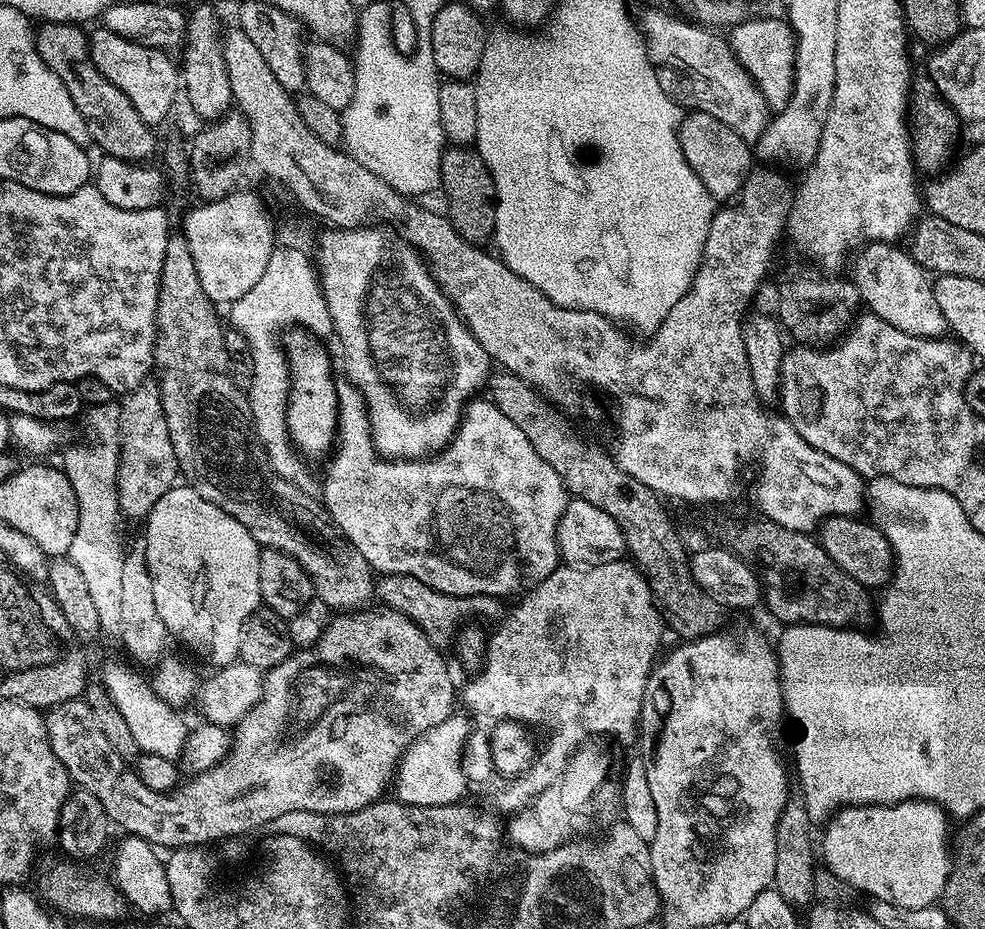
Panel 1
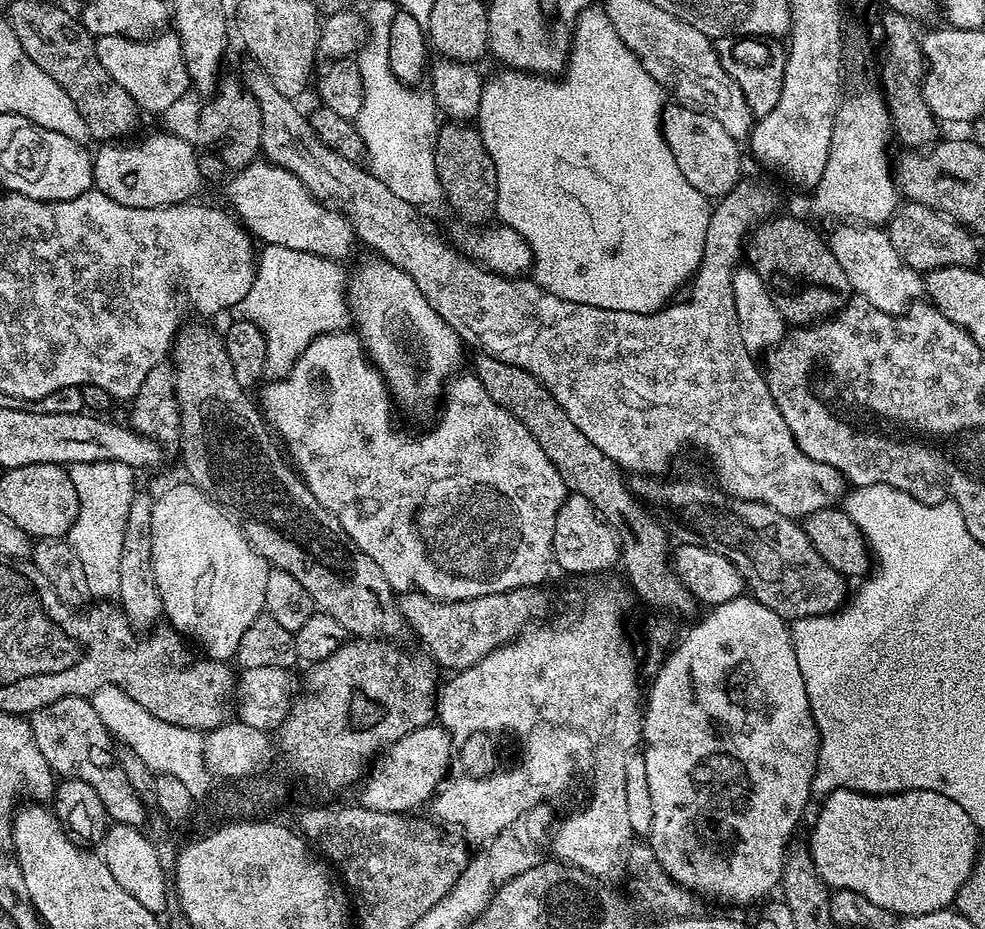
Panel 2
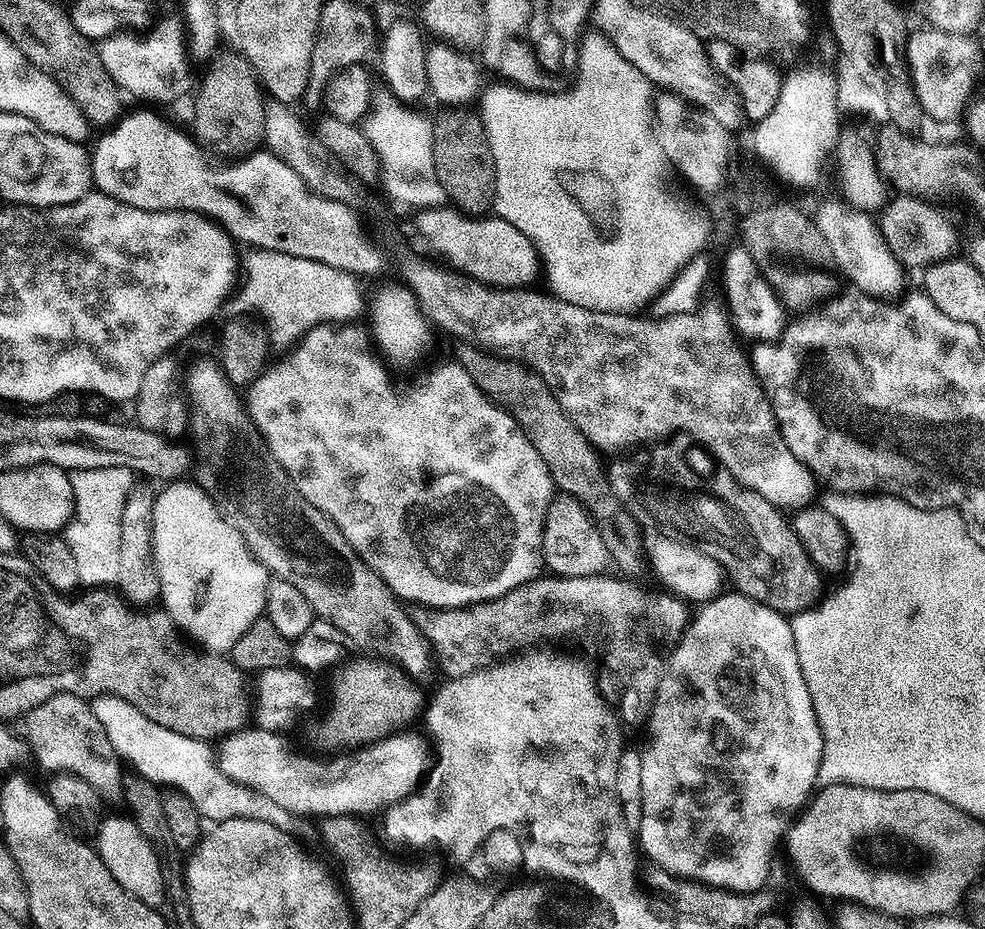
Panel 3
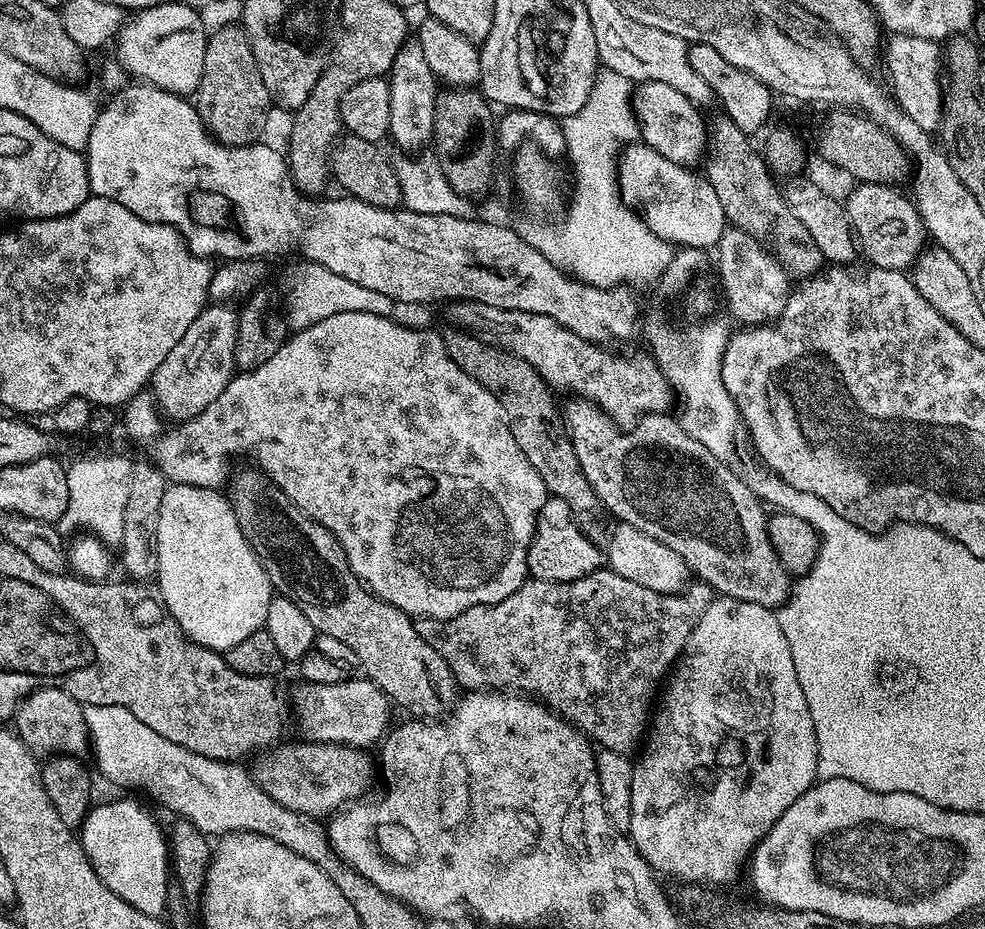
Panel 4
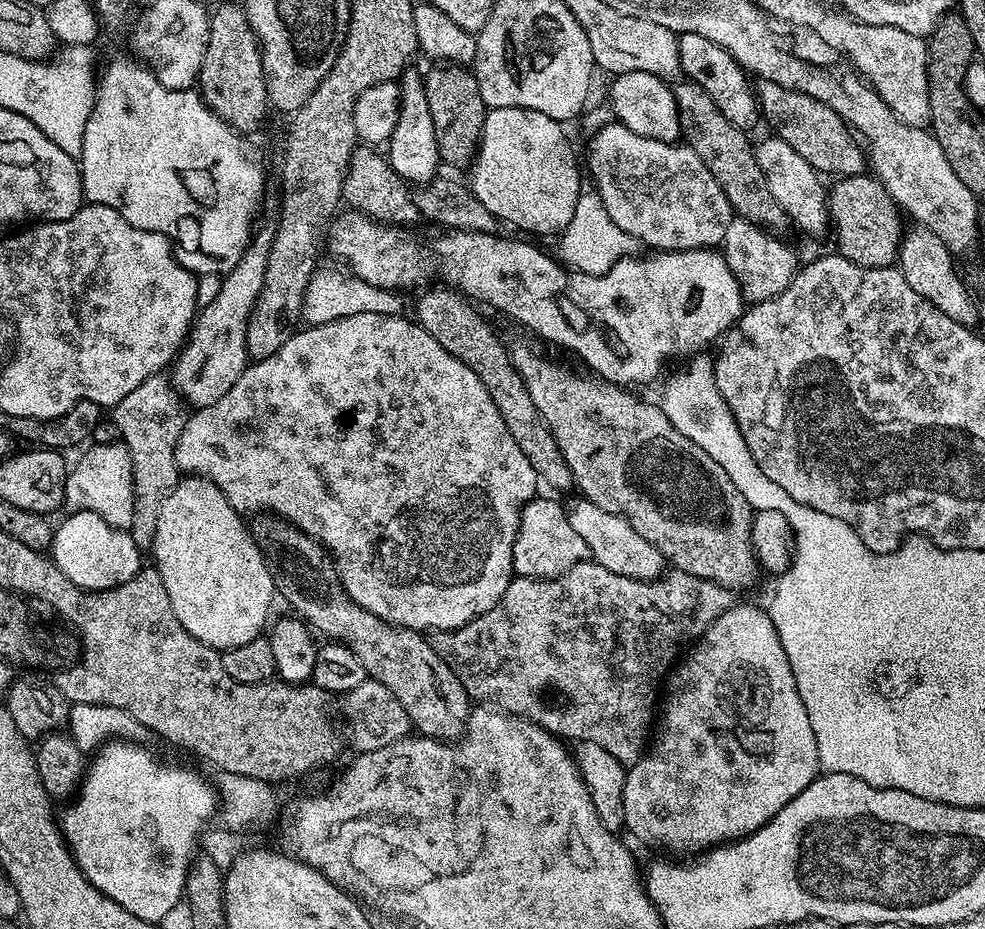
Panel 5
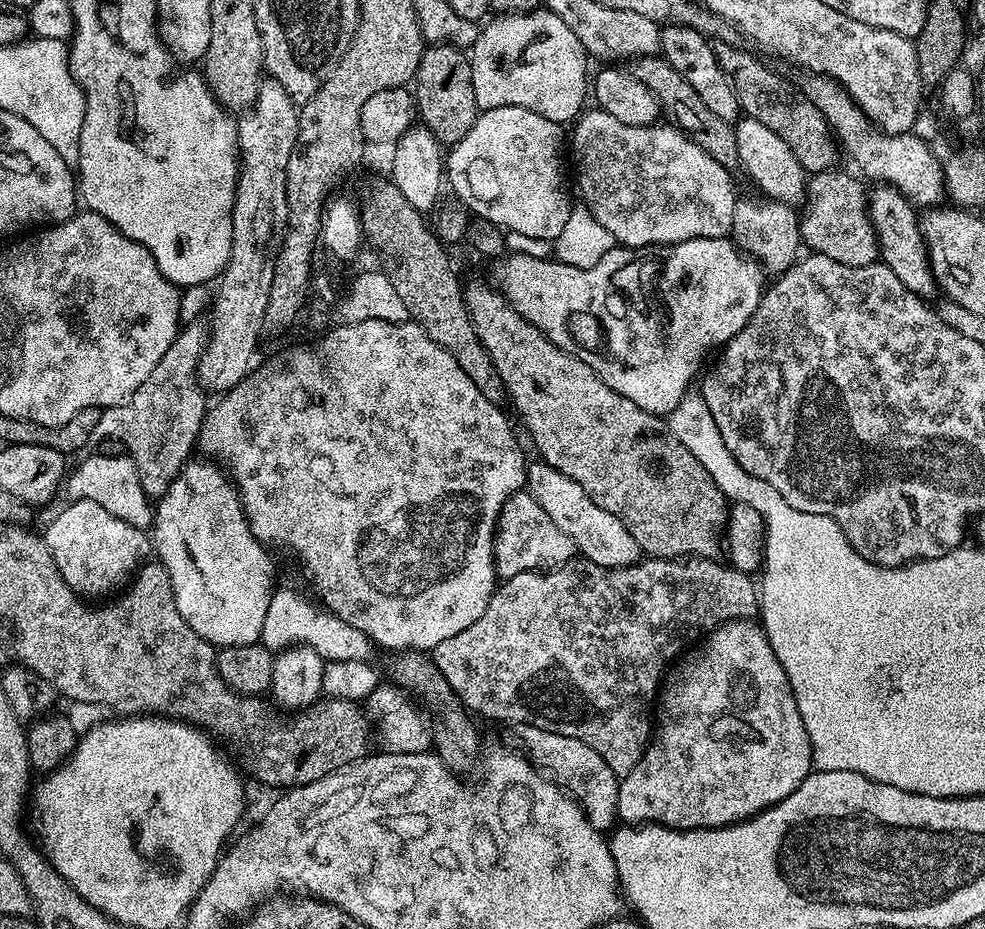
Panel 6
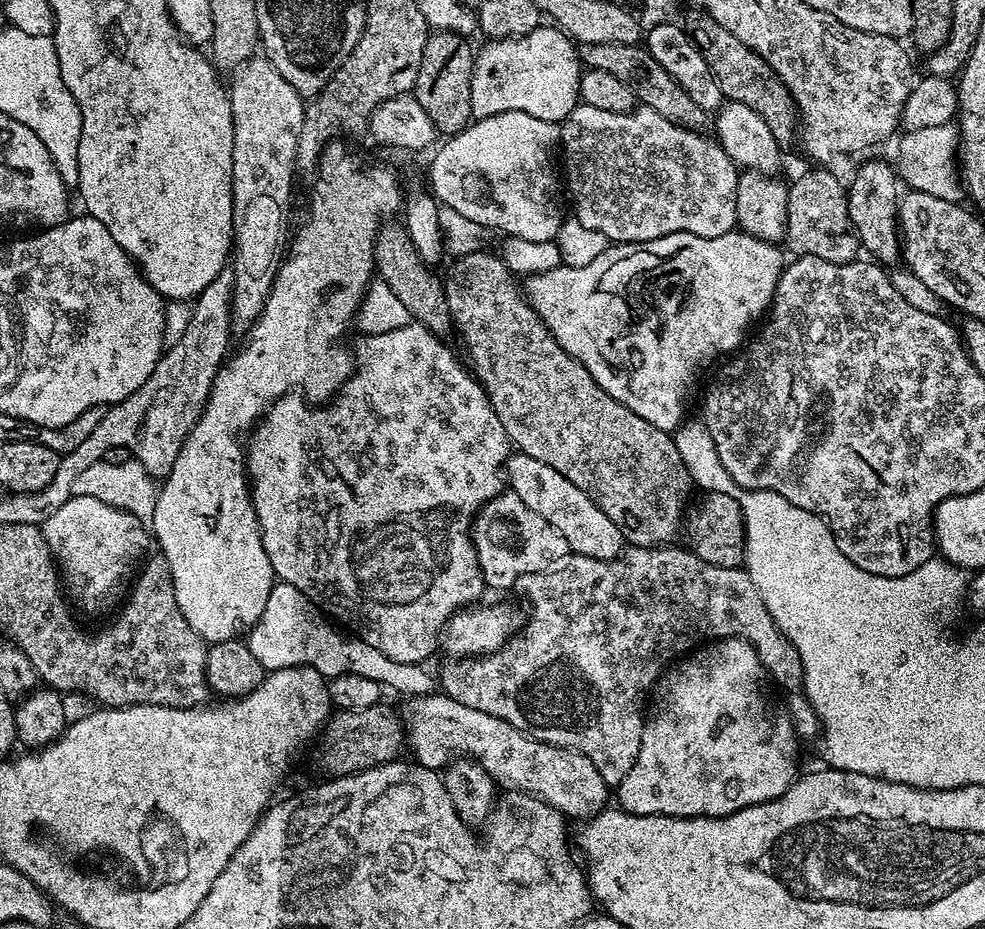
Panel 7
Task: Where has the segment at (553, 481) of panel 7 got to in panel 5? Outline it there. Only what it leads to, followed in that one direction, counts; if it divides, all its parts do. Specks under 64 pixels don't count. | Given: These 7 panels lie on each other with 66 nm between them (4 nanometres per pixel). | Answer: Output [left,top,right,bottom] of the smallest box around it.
[567,498,666,580]

